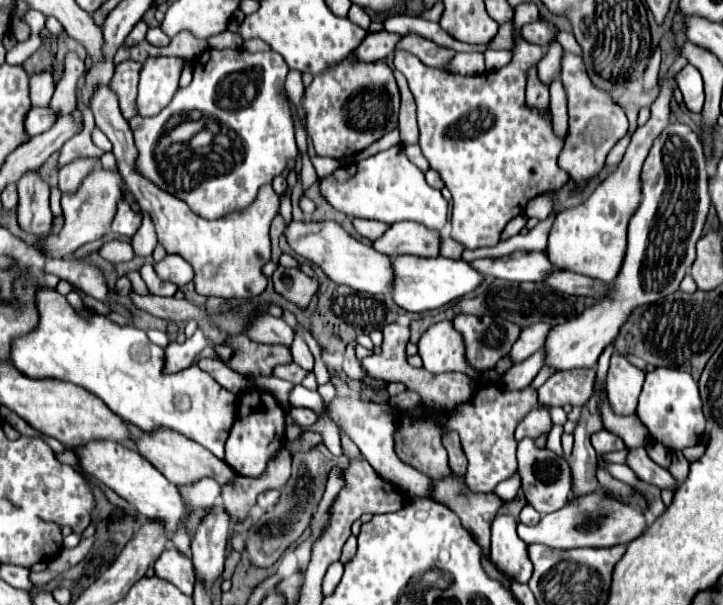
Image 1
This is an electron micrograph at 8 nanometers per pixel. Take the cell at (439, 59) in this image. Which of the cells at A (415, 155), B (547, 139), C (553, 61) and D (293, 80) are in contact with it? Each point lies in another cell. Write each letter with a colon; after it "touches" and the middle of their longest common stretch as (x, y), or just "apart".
A: apart
B: touches (419, 59)
C: apart
D: apart

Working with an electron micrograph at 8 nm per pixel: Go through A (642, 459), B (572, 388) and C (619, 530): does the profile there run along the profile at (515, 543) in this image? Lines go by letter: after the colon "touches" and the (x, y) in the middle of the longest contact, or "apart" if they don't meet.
A: apart
B: apart
C: touches (518, 535)

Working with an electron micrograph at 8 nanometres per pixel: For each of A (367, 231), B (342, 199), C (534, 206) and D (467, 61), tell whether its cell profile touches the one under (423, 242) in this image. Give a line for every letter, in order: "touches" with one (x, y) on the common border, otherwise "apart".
A: touches (381, 235)
B: touches (419, 224)
C: apart
D: apart

